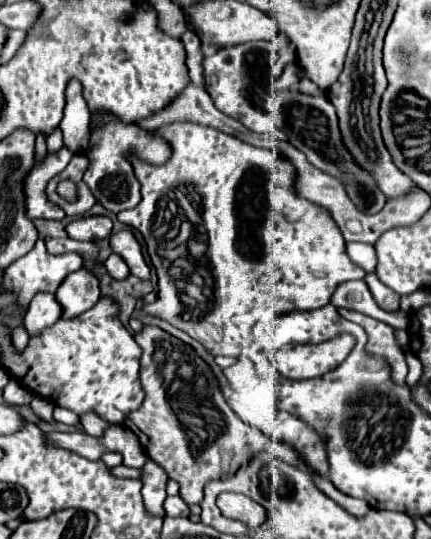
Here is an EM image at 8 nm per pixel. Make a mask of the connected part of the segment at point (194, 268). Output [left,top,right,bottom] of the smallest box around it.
[120,122,366,434]

